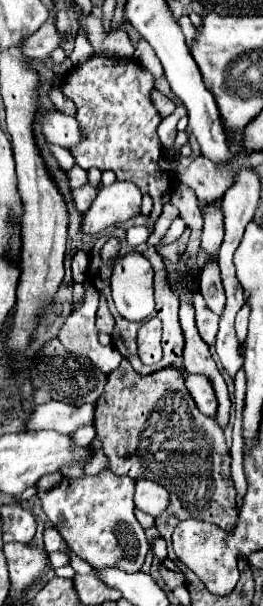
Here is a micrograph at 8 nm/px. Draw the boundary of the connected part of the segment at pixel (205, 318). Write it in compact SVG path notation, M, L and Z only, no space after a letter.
M194 292L191 297L193 301L193 308L195 308L195 320L197 320L199 334L201 334L201 338L203 338L203 340L211 346L211 344L215 344L217 326L219 326L219 316L205 308L201 292Z

